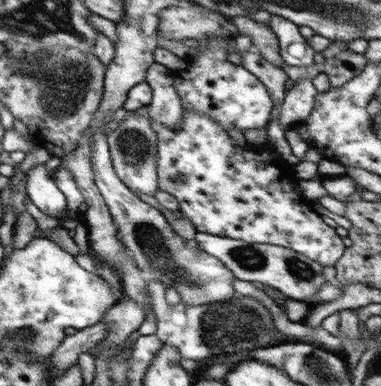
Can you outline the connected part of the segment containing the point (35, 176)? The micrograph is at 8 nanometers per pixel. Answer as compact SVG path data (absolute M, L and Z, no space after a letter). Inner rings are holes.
M46 164L32 168L27 175L25 188L32 203L40 209L42 213L50 215L59 220L64 220L67 212L67 199L62 190L56 185L53 172L48 172ZM59 213L64 216L58 217Z

